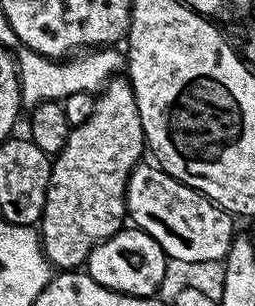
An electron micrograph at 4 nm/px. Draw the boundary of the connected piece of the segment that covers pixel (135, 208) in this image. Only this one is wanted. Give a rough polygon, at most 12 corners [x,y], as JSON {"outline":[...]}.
{"outline":[[156,164],[125,183],[128,220],[170,262],[224,262],[234,214]]}

